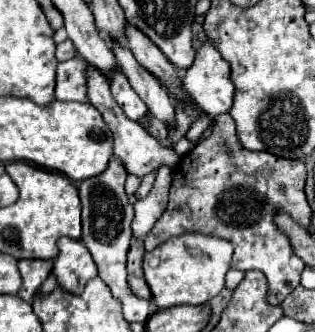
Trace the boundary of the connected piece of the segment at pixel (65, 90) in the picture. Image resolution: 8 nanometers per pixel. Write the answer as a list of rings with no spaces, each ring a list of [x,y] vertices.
[[[76,56],[56,66],[56,98],[88,102],[86,98],[86,60]]]

